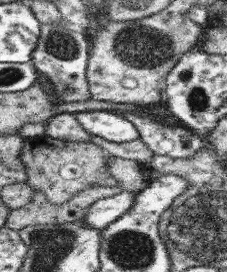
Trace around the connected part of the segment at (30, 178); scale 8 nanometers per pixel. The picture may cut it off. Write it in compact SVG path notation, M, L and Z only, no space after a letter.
M47 136L24 139L19 158L27 172L26 183L33 191L43 191L45 199L52 205L62 205L74 195L91 185L120 185L108 173L106 163L110 155L92 142L68 142Z

